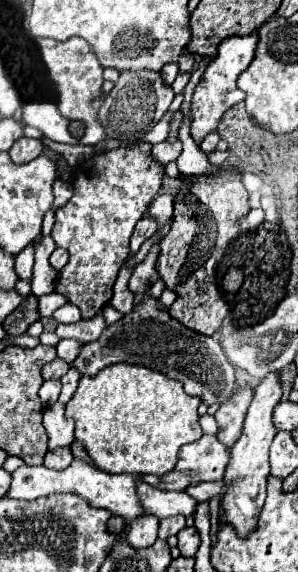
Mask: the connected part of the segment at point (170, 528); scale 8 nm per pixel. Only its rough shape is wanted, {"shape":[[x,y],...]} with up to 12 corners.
{"shape":[[185,517],[161,519],[159,537],[167,539],[185,527]]}

